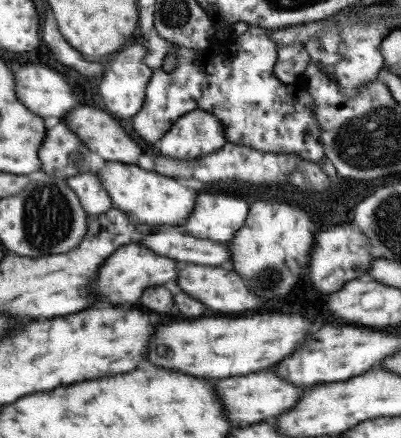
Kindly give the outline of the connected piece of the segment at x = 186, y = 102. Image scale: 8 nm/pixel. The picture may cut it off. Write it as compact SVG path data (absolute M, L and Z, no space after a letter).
M248 26L246 32L238 36L231 36L232 46L228 53L215 56L208 48L202 50L188 47L175 47L173 58L168 65L151 70L145 96L141 108L130 119L132 131L144 143L154 145L170 126L189 111L201 109L209 111L223 127L226 142L251 147L261 152L293 153L302 160L318 162L324 158L322 144L319 140L318 124L311 112L311 97L307 92L306 82L297 78L290 84L280 83L273 74L273 67L277 58L277 46L269 38L269 30L258 26Z

